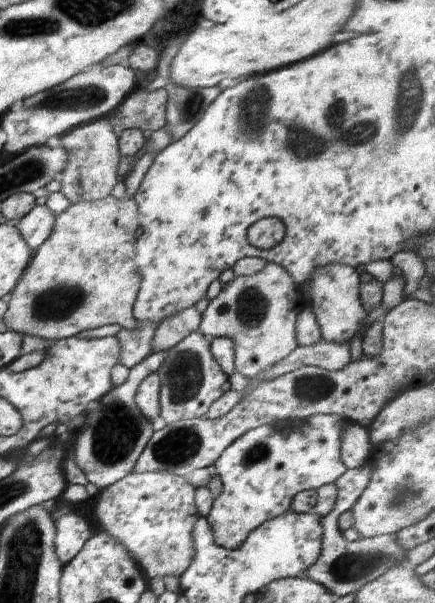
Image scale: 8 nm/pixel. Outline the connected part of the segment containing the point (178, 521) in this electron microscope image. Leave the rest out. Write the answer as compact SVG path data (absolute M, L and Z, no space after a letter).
M132 471L100 492L94 512L101 529L112 538L120 540L124 548L133 554L133 559L139 564L147 581L165 576L180 578L194 560L192 528L199 517L195 504L195 492L196 488L184 476L165 472L137 473Z

